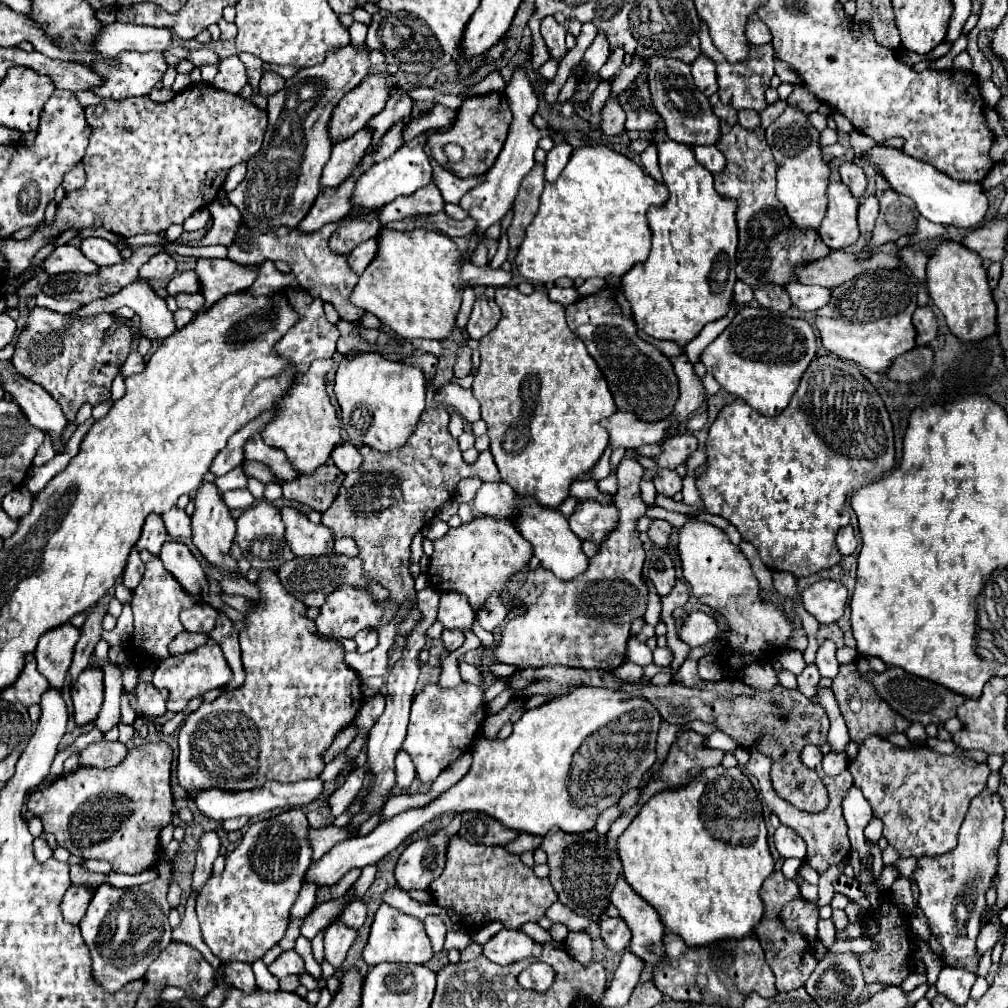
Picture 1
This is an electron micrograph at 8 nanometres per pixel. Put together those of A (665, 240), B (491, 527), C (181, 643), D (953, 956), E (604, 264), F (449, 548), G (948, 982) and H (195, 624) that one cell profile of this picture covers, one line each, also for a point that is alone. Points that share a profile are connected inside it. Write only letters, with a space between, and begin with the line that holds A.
A
B F
C
D
E
G
H

